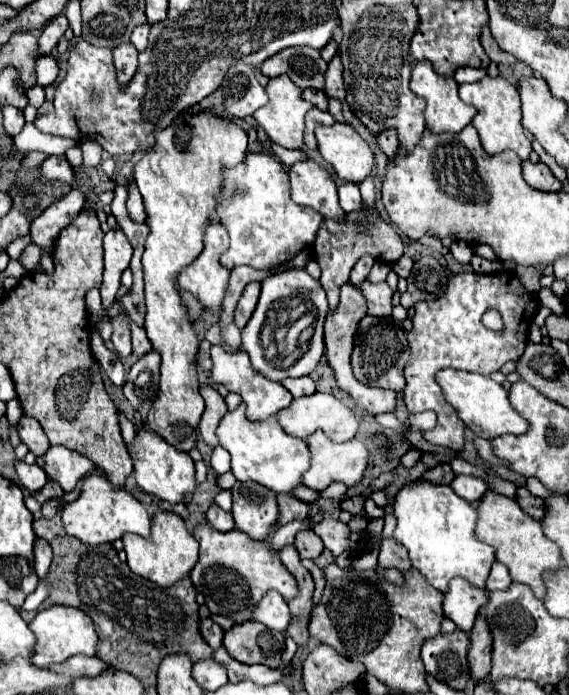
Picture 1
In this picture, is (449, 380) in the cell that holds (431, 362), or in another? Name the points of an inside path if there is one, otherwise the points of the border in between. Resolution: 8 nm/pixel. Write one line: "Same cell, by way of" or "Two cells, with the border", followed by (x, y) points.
Two cells, with the border (467, 427), (458, 416), (456, 409), (446, 400), (442, 387), (436, 382), (436, 374), (444, 368), (452, 367), (492, 376)

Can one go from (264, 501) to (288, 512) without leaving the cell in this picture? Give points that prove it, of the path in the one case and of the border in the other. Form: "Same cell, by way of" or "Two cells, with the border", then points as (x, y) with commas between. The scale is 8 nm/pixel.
Two cells, with the border (272, 532), (271, 529), (274, 527), (274, 524), (276, 524), (277, 517), (279, 514), (279, 510), (277, 507), (277, 495)

